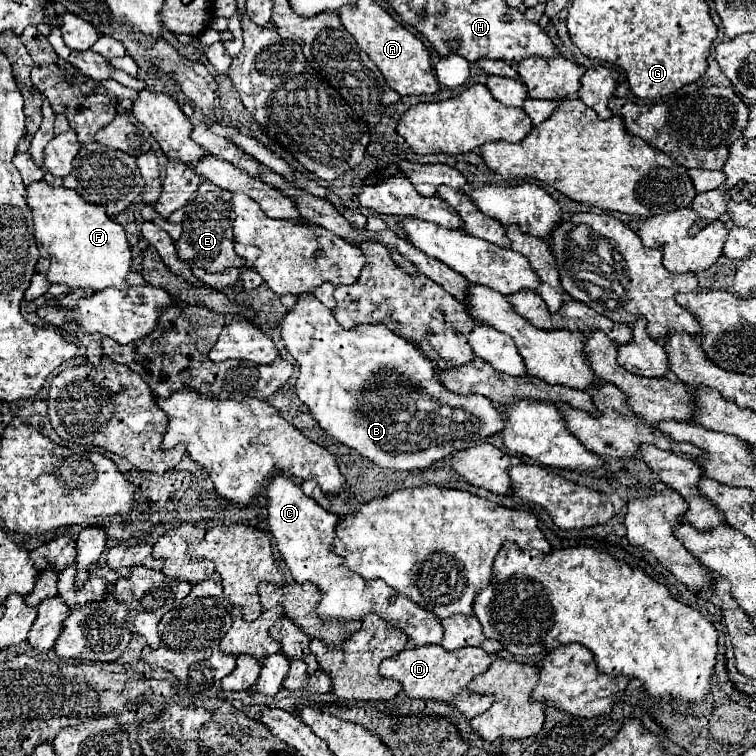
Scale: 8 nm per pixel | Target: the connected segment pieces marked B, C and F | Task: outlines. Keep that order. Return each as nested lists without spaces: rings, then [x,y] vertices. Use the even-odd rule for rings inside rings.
[[[313,294],[301,296],[297,306],[283,318],[281,328],[287,328],[289,354],[299,364],[297,398],[309,406],[311,414],[327,434],[345,446],[355,448],[377,466],[395,470],[423,470],[451,452],[469,448],[481,438],[499,434],[505,426],[505,414],[499,404],[493,404],[483,396],[461,396],[449,392],[437,378],[433,362],[421,354],[415,344],[397,338],[393,332],[389,332],[389,328],[379,324],[363,324],[359,328],[345,330],[337,324],[333,312]],[[415,386],[421,386],[425,392],[417,392]]]
[[[277,474],[269,486],[267,486],[267,522],[269,530],[277,542],[277,548],[287,562],[291,576],[295,582],[313,582],[321,588],[323,598],[317,606],[317,614],[323,620],[363,620],[363,616],[377,614],[383,620],[391,622],[397,628],[403,628],[409,636],[409,642],[415,646],[425,644],[439,644],[443,638],[443,626],[441,620],[417,604],[413,604],[407,596],[395,592],[391,586],[387,586],[383,580],[365,580],[357,576],[353,570],[345,566],[341,556],[335,556],[331,552],[331,534],[325,534],[325,524],[337,524],[335,514],[323,510],[313,498],[305,496],[301,486],[297,486],[289,476]]]
[[[45,180],[27,186],[27,204],[33,212],[33,238],[43,258],[51,260],[47,280],[71,288],[125,288],[125,276],[131,272],[131,250],[123,226],[113,222],[105,208],[89,204],[77,192],[65,186],[53,188]]]

